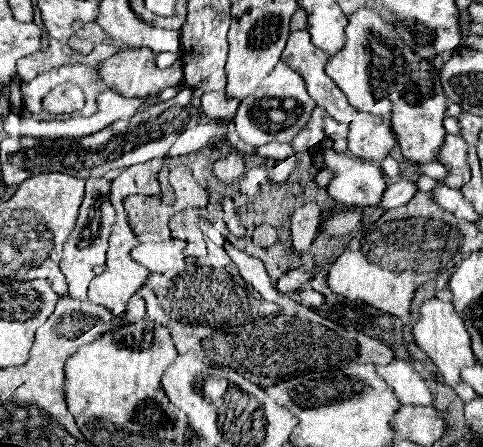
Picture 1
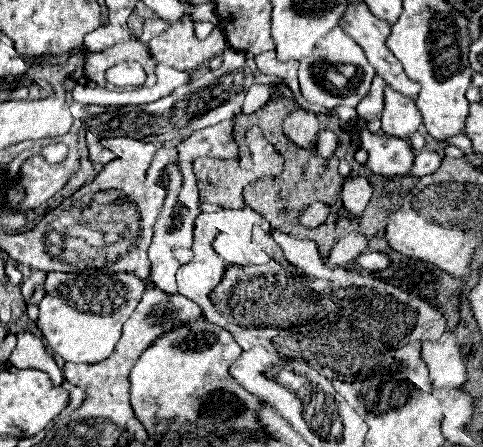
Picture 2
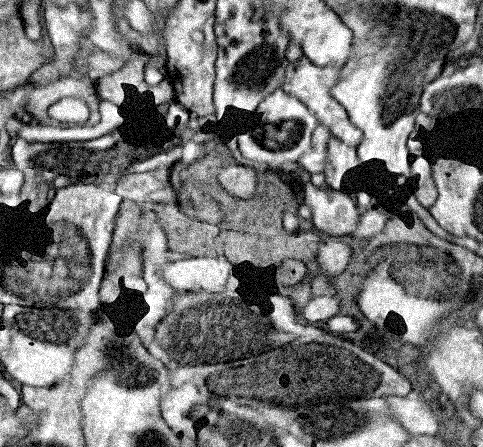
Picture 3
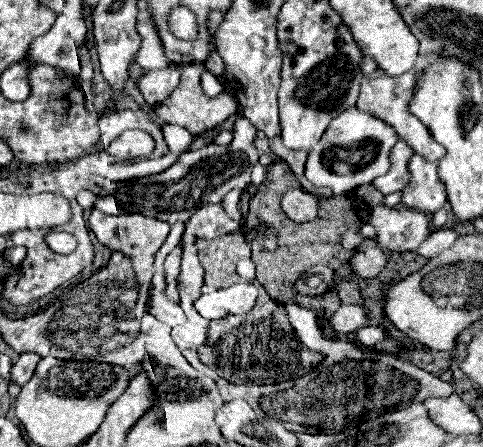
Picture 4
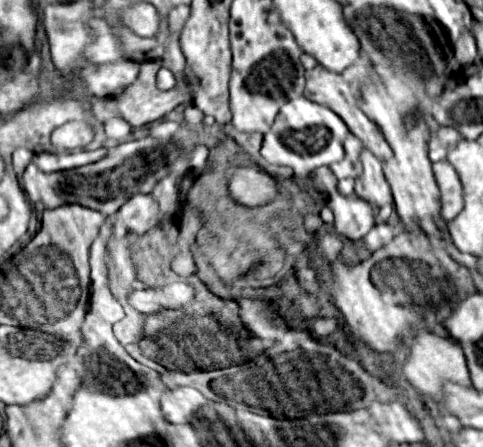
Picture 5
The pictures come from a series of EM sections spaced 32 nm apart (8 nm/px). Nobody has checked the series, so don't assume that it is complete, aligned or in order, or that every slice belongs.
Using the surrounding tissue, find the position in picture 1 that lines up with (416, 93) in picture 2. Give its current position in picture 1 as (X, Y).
(387, 115)

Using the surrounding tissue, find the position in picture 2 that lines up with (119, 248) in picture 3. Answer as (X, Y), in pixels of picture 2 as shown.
(169, 216)

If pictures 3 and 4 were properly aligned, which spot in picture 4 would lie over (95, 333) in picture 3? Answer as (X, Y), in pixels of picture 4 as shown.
(140, 384)

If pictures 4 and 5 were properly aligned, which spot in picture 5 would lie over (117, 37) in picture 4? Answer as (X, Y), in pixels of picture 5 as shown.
(71, 29)

